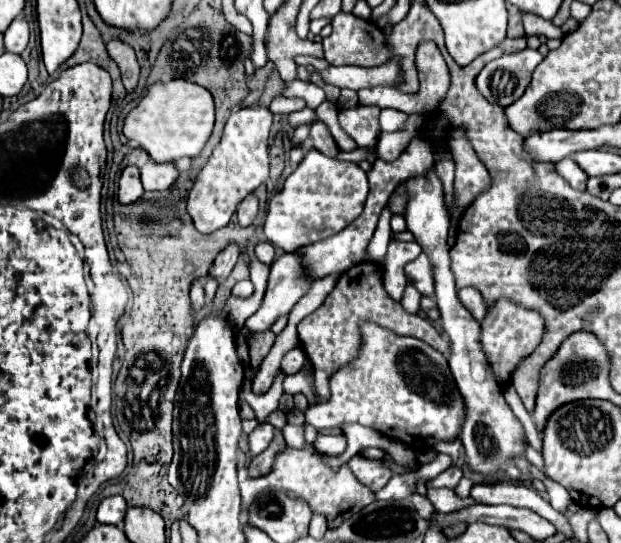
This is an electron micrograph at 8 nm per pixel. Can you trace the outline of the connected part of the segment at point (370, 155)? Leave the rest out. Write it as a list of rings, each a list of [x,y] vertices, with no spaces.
[[[353,106],[339,110],[339,126],[343,132],[355,140],[357,148],[367,150],[367,160],[373,164],[377,160],[377,144],[381,138],[377,106]]]

